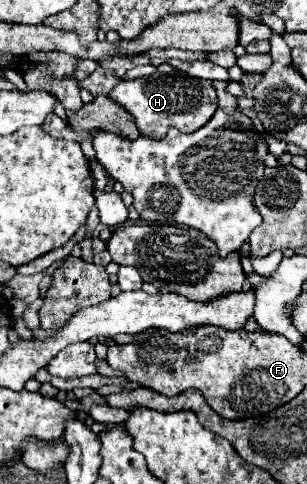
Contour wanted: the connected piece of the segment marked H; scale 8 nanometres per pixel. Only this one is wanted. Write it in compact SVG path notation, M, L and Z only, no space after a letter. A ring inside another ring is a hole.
M155 72L147 78L125 80L117 84L109 96L133 114L133 118L137 120L137 128L143 136L153 138L165 136L169 128L177 128L181 132L195 132L205 126L217 110L217 92L211 80L201 80L189 74Z

